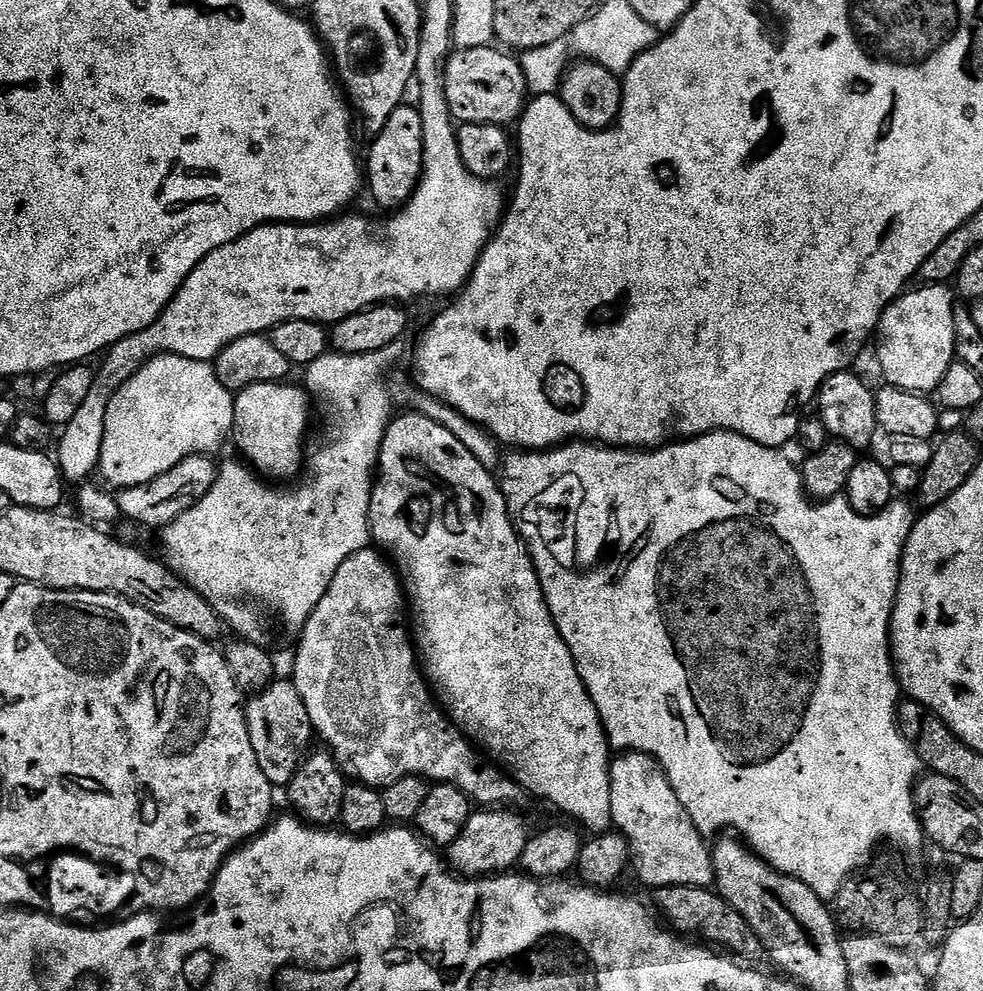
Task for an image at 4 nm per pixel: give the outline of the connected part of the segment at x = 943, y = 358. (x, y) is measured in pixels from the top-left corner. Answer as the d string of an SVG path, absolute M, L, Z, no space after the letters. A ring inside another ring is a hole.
M924 284L911 292L905 291L896 297L880 315L878 340L880 345L876 348L876 356L880 359L880 368L889 385L901 388L907 392L921 394L935 393L942 382L942 374L956 360L956 347L954 346L954 292L948 284Z

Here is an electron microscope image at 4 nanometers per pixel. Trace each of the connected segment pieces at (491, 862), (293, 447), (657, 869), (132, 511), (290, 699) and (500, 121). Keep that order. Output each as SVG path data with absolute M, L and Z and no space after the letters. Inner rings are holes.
M502 806L493 807L491 810L476 810L466 822L462 834L458 834L458 838L454 838L454 842L448 845L446 860L465 878L504 874L517 867L522 858L522 850L526 850L529 835L527 822L516 810L507 810Z
M277 382L274 384L255 384L254 386L250 386L249 388L243 388L241 392L235 393L235 412L233 414L232 432L234 433L234 440L236 438L237 446L240 447L241 454L245 456L245 458L243 457L243 459L247 461L247 463L251 465L251 467L255 469L255 471L259 473L261 477L269 478L268 476L273 476L273 478L276 480L284 480L280 482L291 481L288 479L290 479L292 475L294 475L293 477L295 477L297 473L301 471L302 465L306 460L306 448L304 452L304 435L306 435L308 432L308 400L310 404L310 396L303 387L297 386L297 388L295 388L294 385L288 383L289 382Z
M625 751L611 761L610 764L610 814L615 831L620 832L628 840L628 848L632 851L631 871L652 890L674 886L698 886L712 888L716 883L716 871L712 865L712 854L709 841L694 826L690 814L686 814L686 806L678 802L678 794L664 777L656 759L644 752Z
M211 455L188 456L150 482L119 489L114 497L121 517L125 521L133 520L144 528L163 530L167 524L172 524L182 514L186 514L186 510L193 508L199 500L206 498L210 486L214 486L218 471L218 464L212 460Z
M277 678L269 688L255 693L247 701L246 715L250 746L254 746L254 754L258 758L258 766L262 766L262 774L266 774L273 786L287 786L313 747L314 729L306 710L306 702L302 702L302 694L298 694L291 679Z
M485 46L453 51L444 65L442 95L448 103L453 121L460 124L509 126L519 121L530 93L519 59L499 47Z

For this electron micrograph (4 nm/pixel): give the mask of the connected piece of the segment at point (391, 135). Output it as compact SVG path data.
M411 103L399 104L386 118L386 126L375 133L372 149L366 156L366 188L381 204L384 210L399 210L408 203L420 184L420 175L424 173L424 135L422 134L422 114L419 107Z

